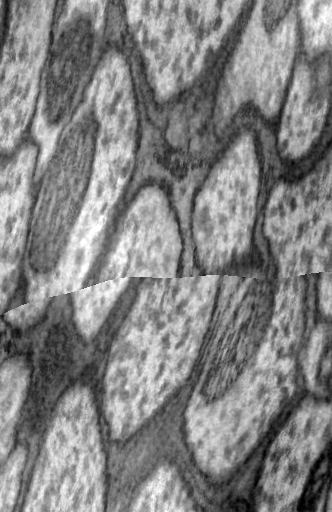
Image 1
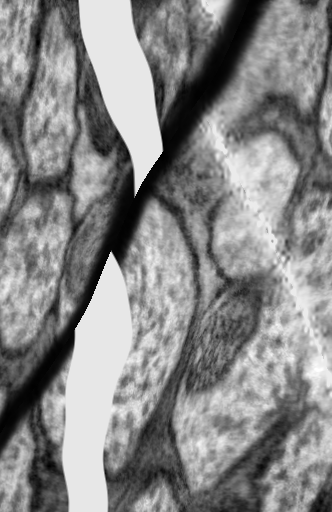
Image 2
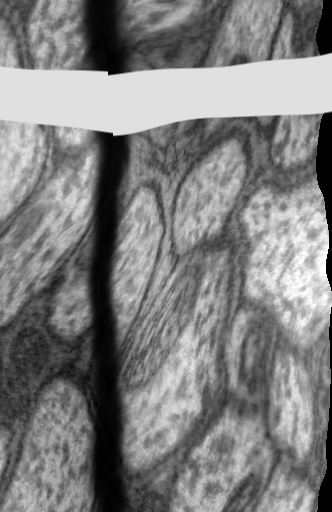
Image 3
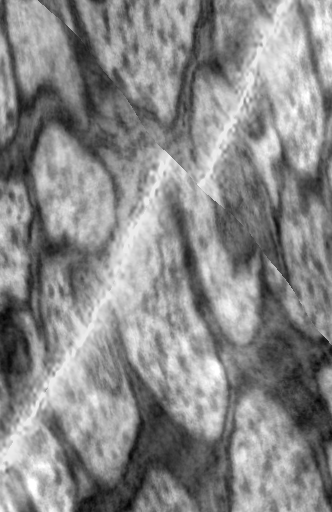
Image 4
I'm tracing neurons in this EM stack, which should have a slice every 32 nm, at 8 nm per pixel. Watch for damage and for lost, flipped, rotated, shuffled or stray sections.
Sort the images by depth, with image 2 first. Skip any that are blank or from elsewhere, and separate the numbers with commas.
2, 4, 3, 1

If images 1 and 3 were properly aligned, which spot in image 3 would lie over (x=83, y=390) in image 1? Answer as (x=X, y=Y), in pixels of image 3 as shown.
(x=66, y=378)

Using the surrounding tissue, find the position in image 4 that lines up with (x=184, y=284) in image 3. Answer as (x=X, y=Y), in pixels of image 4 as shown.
(x=86, y=278)

